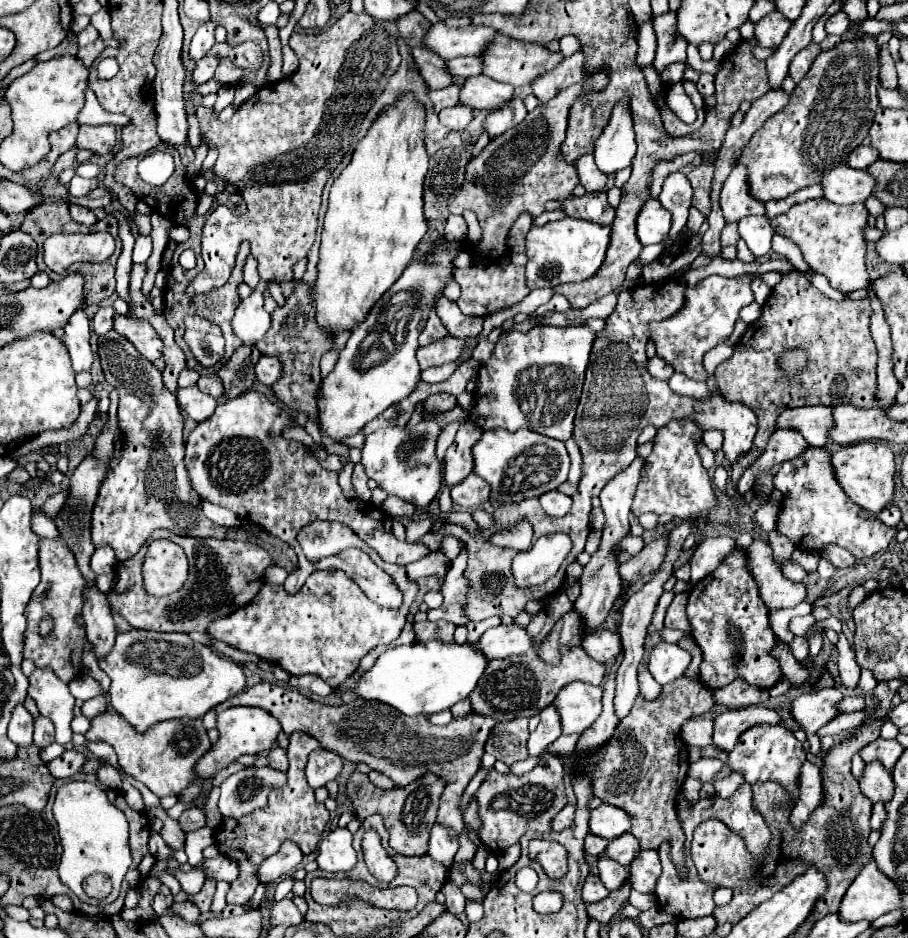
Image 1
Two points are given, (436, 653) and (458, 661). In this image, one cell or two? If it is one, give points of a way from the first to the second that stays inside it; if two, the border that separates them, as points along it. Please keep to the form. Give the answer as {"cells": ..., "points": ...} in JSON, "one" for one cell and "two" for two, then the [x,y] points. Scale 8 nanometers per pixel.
{"cells":"one","points":[[447,657]]}

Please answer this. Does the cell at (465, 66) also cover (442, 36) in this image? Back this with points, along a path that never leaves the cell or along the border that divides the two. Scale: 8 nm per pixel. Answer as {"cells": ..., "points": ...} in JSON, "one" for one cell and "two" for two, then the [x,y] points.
{"cells":"two","points":[[445,62],[465,56],[479,56]]}

